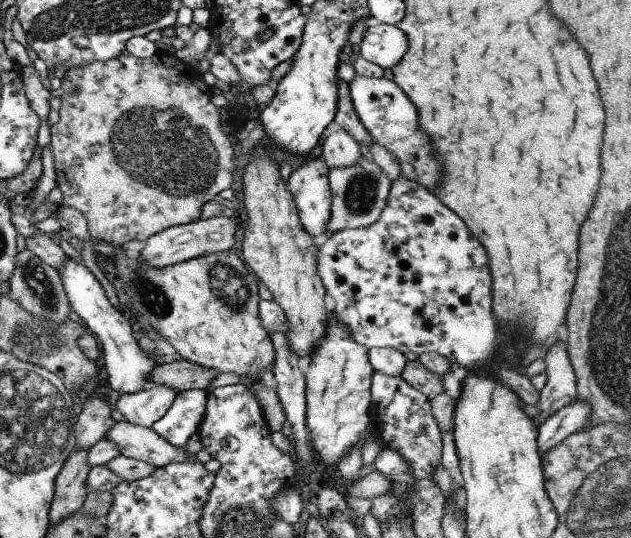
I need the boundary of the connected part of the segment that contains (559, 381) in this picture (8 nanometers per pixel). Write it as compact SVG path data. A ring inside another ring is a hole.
M559 340L557 343L553 343L552 346L549 346L549 349L545 352L543 361L545 364L544 374L546 375L546 382L539 391L540 398L535 406L535 409L540 412L537 416L534 415L531 418L536 427L561 406L566 406L576 399L576 379L573 368L568 360L566 343Z

